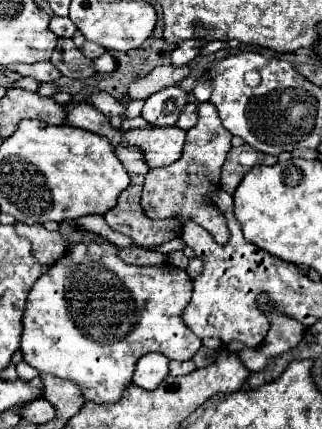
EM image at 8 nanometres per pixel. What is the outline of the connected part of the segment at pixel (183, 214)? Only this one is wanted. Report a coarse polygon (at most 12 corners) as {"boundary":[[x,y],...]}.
{"boundary":[[212,102],[198,104],[184,154],[146,174],[150,218],[196,220],[216,242],[226,218],[220,190],[232,134]]}

